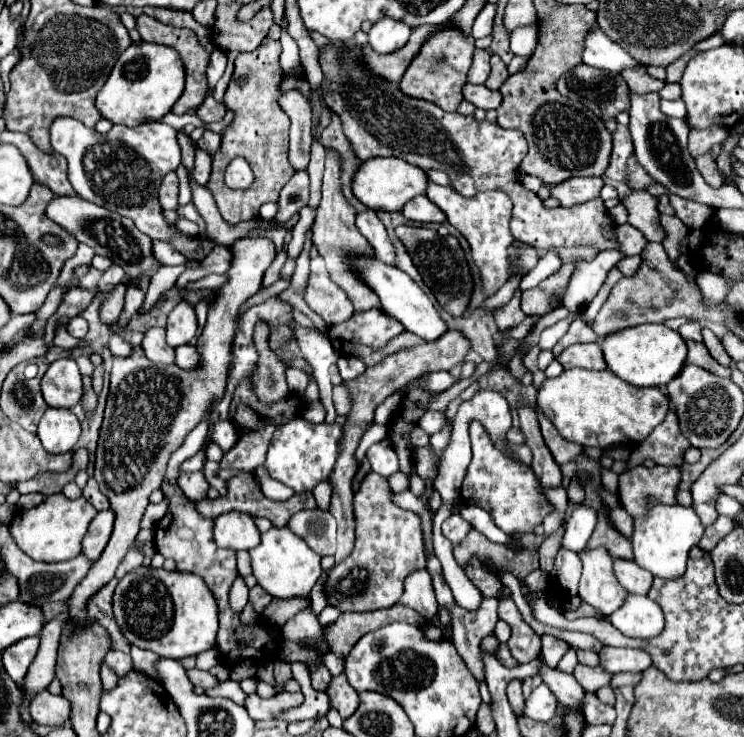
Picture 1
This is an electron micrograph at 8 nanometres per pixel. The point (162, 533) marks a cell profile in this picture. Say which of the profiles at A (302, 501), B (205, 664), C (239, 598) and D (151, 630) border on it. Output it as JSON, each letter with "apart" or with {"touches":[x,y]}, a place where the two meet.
{"A":{"touches":[201,513]},"B":{"touches":[220,652]},"C":{"touches":[228,597]},"D":{"touches":[212,595]}}

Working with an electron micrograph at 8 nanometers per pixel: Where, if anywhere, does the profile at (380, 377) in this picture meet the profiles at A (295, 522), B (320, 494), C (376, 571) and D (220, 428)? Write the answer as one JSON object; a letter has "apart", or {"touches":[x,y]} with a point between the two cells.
{"A":{"touches":[335,530]},"B":{"touches":[332,493]},"C":{"touches":[355,530]},"D":"apart"}

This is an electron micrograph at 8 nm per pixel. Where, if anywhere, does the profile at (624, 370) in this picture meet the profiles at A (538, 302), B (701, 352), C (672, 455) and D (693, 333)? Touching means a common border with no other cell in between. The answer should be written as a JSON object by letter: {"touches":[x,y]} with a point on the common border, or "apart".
{"A":"apart","B":{"touches":[687,352]},"C":"apart","D":{"touches":[681,335]}}

